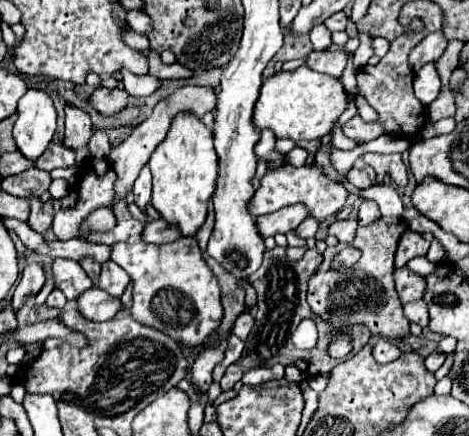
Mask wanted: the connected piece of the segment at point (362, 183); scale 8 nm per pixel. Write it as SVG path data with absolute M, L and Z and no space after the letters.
M351 168L347 174L348 181L358 187L358 189L368 189L370 187L370 179L366 172L358 170L356 168Z

